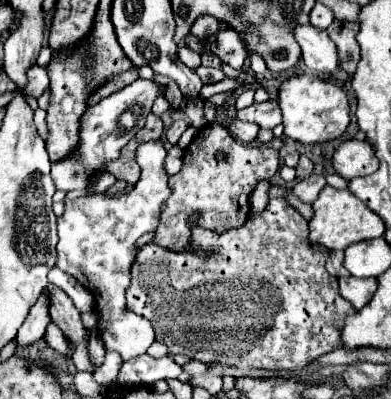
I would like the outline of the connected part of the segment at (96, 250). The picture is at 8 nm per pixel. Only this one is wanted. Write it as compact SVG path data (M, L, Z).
M152 140L140 144L136 150L136 162L142 170L138 184L132 192L106 198L102 194L82 196L74 202L66 200L66 210L58 218L58 262L56 266L78 278L96 298L94 312L100 314L98 332L108 350L118 352L124 360L146 354L154 342L152 324L126 308L126 288L130 284L130 266L136 258L136 240L150 230L156 230L160 208L170 194L168 176L164 172L164 142Z

